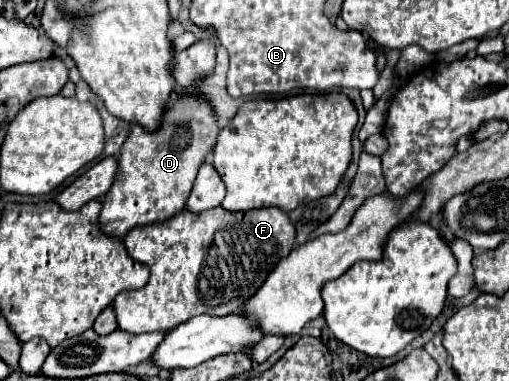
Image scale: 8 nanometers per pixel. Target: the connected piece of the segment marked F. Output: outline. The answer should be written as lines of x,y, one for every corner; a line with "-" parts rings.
220,206
202,214
190,214
182,210
162,224
138,226
124,236
128,256
150,268
150,280
144,288
132,290
130,294
118,294
114,300
114,314
118,328
130,334
142,332
166,332
174,326
200,316
228,316
242,310
242,304
254,296
264,280
276,268
278,260
288,256
296,242
296,228
288,214
282,210
250,210
250,214
230,214

